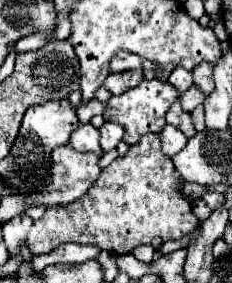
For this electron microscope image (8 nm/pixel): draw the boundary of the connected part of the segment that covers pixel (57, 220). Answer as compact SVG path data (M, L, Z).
M149 132L139 140L139 144L131 146L123 158L117 158L115 162L111 162L111 166L101 170L99 178L84 198L67 206L47 206L43 218L33 222L33 228L27 236L27 246L33 254L49 254L61 244L77 242L93 244L113 254L129 254L139 244L151 244L153 238L161 238L163 242L179 240L187 236L197 224L199 222L191 210L191 202L183 194L183 180L175 176L175 166L163 152L159 134Z

